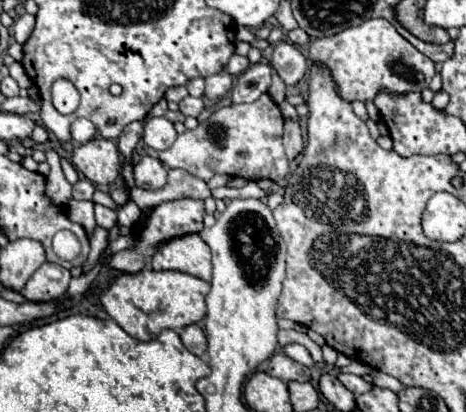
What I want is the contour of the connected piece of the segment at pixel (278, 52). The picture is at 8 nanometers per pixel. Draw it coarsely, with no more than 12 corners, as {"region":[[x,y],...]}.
{"region":[[287,41],[273,47],[271,65],[285,81],[297,85],[307,59]]}

